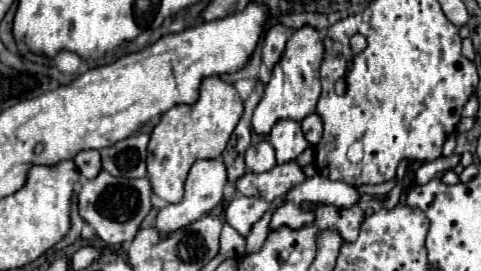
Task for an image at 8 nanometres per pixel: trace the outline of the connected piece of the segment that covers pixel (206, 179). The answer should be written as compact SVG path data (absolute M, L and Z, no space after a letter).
M198 160L186 178L186 186L184 186L184 198L178 204L168 204L166 208L162 208L158 212L156 224L154 228L158 230L160 238L166 238L170 232L184 228L196 220L200 220L204 214L208 214L220 200L222 200L222 192L226 186L228 178L226 178L226 166L222 164L222 160Z

